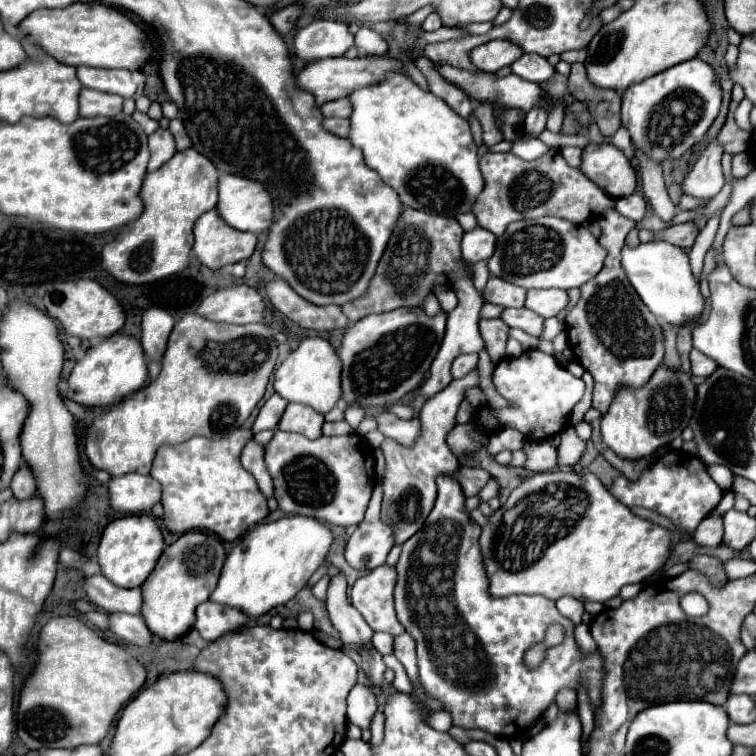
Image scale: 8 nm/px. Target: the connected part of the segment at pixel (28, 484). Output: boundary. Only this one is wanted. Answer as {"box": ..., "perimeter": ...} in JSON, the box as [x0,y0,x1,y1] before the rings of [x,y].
{"box":[11,467,35,499],"perimeter":[[[21,467],[13,481],[11,481],[11,491],[13,491],[13,497],[15,499],[29,499],[33,497],[35,493],[35,477],[31,475],[31,471],[27,467]]]}

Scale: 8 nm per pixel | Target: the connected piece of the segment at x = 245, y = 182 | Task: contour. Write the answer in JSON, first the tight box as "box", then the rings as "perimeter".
{"box":[219,173,273,233],"perimeter":[[[223,173],[219,177],[219,215],[239,231],[261,233],[273,223],[273,197],[259,181]]]}

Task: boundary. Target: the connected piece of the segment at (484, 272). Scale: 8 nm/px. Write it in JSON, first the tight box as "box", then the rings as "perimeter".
{"box":[473,261,490,292],"perimeter":[[[480,261],[473,265],[474,270],[474,279],[473,283],[477,291],[483,292],[484,286],[487,283],[490,273],[487,268],[487,262],[486,261]]]}

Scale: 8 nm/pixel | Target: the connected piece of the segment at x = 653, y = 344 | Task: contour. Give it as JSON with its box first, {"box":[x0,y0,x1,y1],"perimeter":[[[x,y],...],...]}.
{"box":[567,209,665,415],"perimeter":[[[609,209],[599,217],[599,225],[603,231],[599,243],[607,249],[605,265],[597,277],[581,287],[581,299],[567,315],[567,337],[573,355],[595,379],[593,405],[605,415],[619,387],[639,389],[657,371],[665,357],[665,337],[659,319],[645,309],[645,303],[633,293],[633,287],[621,269],[621,247],[627,233],[635,227],[635,221]]]}

